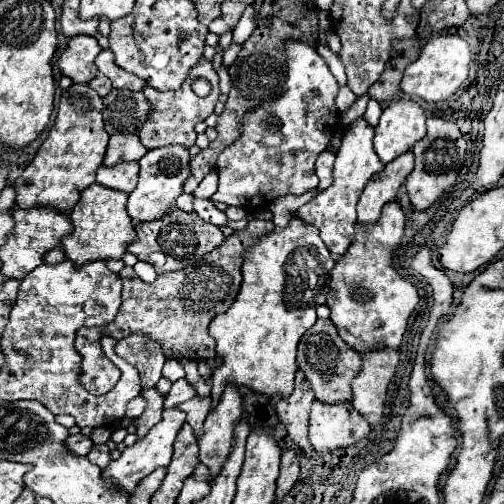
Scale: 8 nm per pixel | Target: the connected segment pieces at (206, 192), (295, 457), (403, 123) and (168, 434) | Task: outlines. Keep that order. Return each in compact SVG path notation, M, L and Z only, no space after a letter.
M210 171L210 173L202 179L202 183L196 187L194 195L196 195L198 199L210 199L210 197L216 193L216 189L218 189L218 173L216 173L216 171Z
M286 449L282 453L282 465L280 465L280 477L278 477L278 489L276 489L276 497L282 499L292 485L296 483L300 473L300 455L294 449Z
M400 97L386 105L376 125L374 149L382 163L390 163L398 155L410 151L416 141L426 135L426 113L424 109L408 99Z
M178 407L164 409L162 421L160 421L158 425L154 425L154 427L152 427L142 439L138 439L134 445L126 447L118 459L112 459L110 465L104 469L102 475L104 475L104 477L110 477L110 479L114 479L114 481L118 481L118 485L120 485L124 491L132 493L132 491L136 489L136 485L140 483L142 477L146 477L148 473L152 473L156 467L168 467L168 463L170 463L170 459L172 459L172 443L174 443L178 431L182 429L184 421L186 421L186 413L184 413L182 409L178 409Z

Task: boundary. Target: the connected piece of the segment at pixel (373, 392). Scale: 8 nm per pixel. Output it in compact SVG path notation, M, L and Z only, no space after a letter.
M372 349L362 357L362 369L352 381L352 405L370 423L382 419L386 387L398 365L396 349Z

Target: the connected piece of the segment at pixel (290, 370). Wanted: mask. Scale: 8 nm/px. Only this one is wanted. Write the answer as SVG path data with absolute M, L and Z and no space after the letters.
M292 217L286 227L274 227L268 235L256 239L256 243L242 253L242 287L232 303L232 307L216 315L210 325L210 335L216 339L216 355L222 359L222 365L212 373L212 405L220 401L220 395L228 383L236 387L248 387L252 391L260 391L268 397L290 395L294 389L294 373L296 373L296 345L300 337L316 323L316 307L326 303L328 277L334 267L334 259L328 253L324 241L318 235L314 225L300 223L300 217Z

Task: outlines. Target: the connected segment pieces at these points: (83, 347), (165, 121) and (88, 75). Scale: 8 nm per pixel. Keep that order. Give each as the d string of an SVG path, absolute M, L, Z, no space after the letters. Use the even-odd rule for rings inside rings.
M82 327L76 333L76 349L82 357L80 367L80 384L92 395L104 395L109 392L120 379L120 371L105 356L100 347L102 329Z
M200 59L196 63L196 67L192 69L192 73L188 73L188 81L184 81L184 85L176 91L158 91L158 89L152 89L150 85L144 87L144 95L148 97L150 105L152 105L152 113L148 115L148 121L144 121L142 129L140 129L140 141L146 149L156 149L158 145L184 145L186 149L190 149L196 141L196 131L194 131L194 125L204 121L210 113L214 113L214 105L218 101L218 95L220 95L220 89L218 89L218 73L214 71L212 67L212 61L208 59ZM198 77L204 77L210 81L212 85L212 91L208 97L198 97L190 85L194 79Z
M76 35L68 39L66 51L58 59L58 67L62 75L70 77L74 83L88 83L96 75L94 59L102 51L96 37Z

